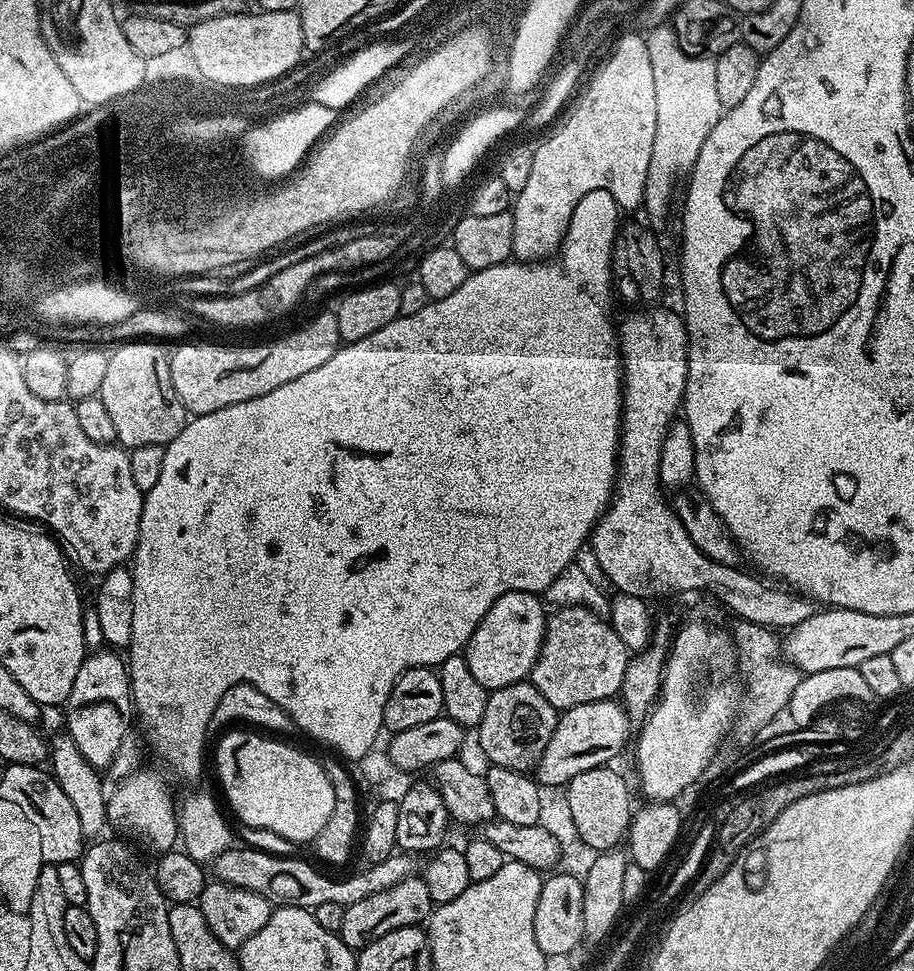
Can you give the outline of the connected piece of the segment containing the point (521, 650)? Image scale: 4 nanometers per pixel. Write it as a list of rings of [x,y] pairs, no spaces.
[[[507,592],[486,610],[482,622],[470,634],[468,643],[462,649],[466,666],[474,678],[489,690],[527,681],[544,641],[546,604],[534,592]]]

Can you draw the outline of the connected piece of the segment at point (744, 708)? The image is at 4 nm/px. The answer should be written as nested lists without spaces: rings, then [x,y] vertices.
[[[740,620],[738,626],[740,629],[734,632],[739,644],[738,656],[741,661],[748,660],[748,665],[745,668],[743,665],[742,668],[742,684],[746,691],[738,709],[738,728],[756,734],[774,718],[778,711],[788,707],[802,673],[792,664],[775,660],[775,656],[778,656],[778,648],[777,645],[776,648],[772,645],[777,636],[773,629],[752,624],[749,620]]]

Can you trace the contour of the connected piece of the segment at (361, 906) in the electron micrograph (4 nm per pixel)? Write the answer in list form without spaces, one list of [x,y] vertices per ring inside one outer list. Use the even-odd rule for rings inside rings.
[[[413,874],[398,882],[398,886],[390,886],[390,890],[378,890],[370,894],[370,898],[362,898],[362,902],[347,905],[342,918],[342,930],[338,935],[342,942],[346,942],[346,946],[359,950],[371,940],[382,938],[382,934],[390,934],[390,930],[411,928],[427,921],[433,908],[426,882],[419,875]]]

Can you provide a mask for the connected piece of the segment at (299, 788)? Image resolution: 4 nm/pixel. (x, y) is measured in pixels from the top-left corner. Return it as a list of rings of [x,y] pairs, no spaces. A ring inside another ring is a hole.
[[[256,730],[230,731],[219,737],[216,772],[220,775],[224,796],[233,814],[241,820],[240,824],[274,831],[295,842],[315,841],[318,830],[330,819],[330,810],[334,810],[334,786],[330,786],[324,764],[283,744],[280,741],[283,739]]]

